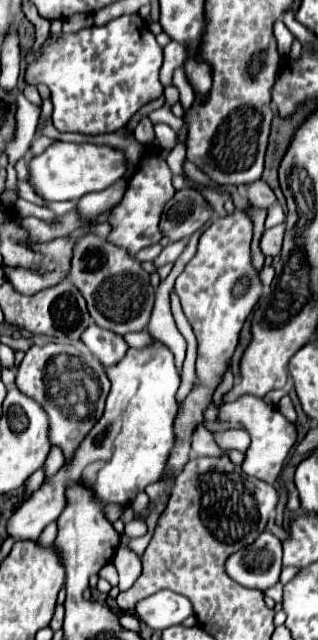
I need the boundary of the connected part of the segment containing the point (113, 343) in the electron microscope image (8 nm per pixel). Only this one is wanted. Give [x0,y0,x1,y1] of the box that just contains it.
[80,324,128,366]

